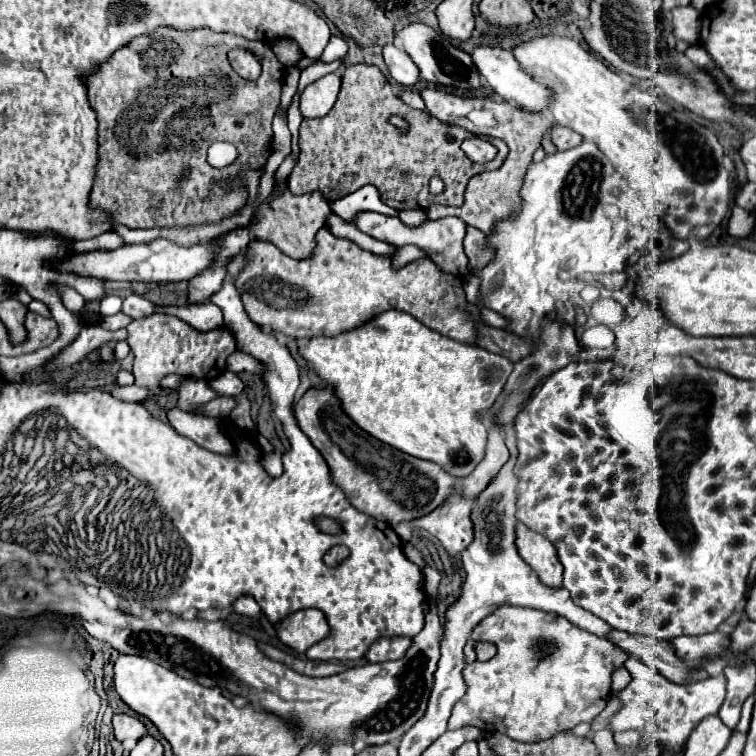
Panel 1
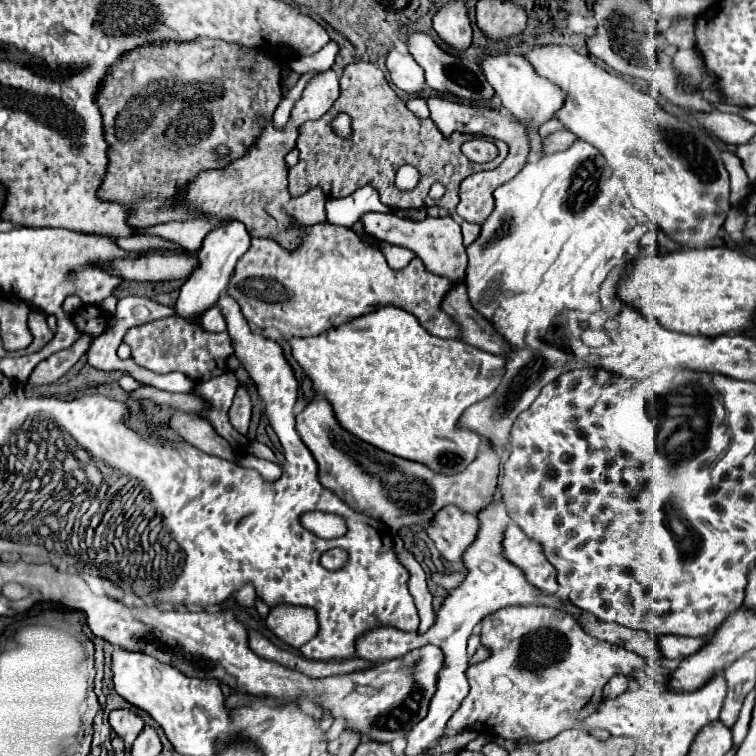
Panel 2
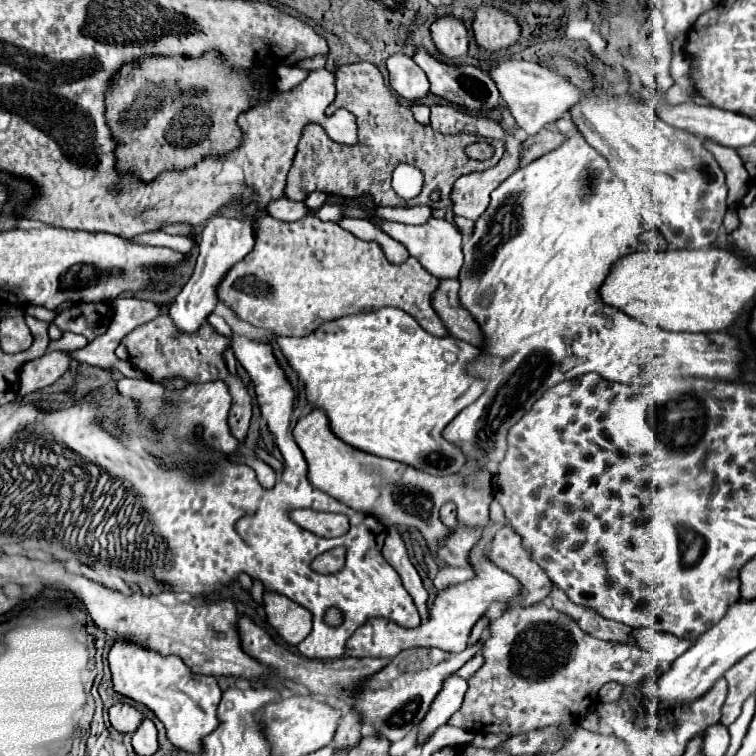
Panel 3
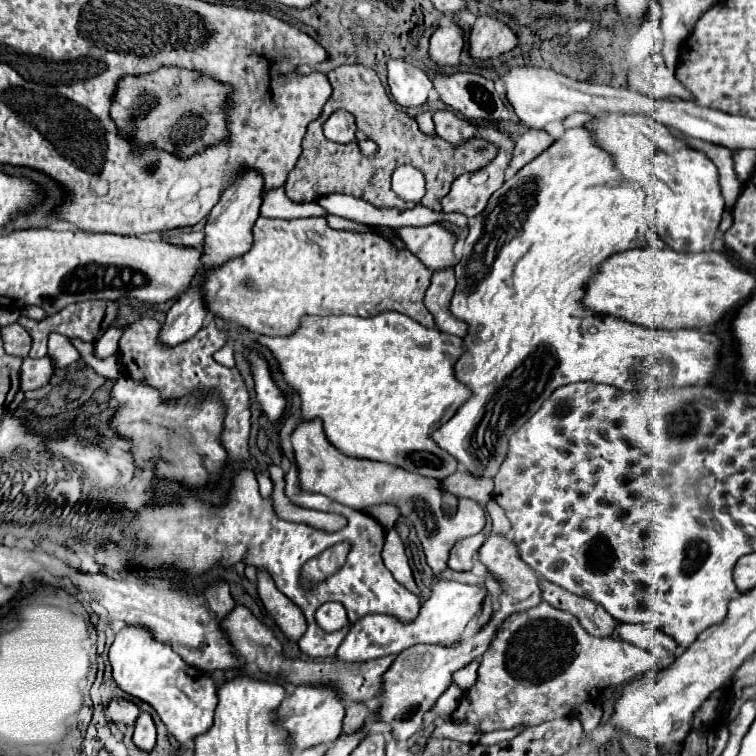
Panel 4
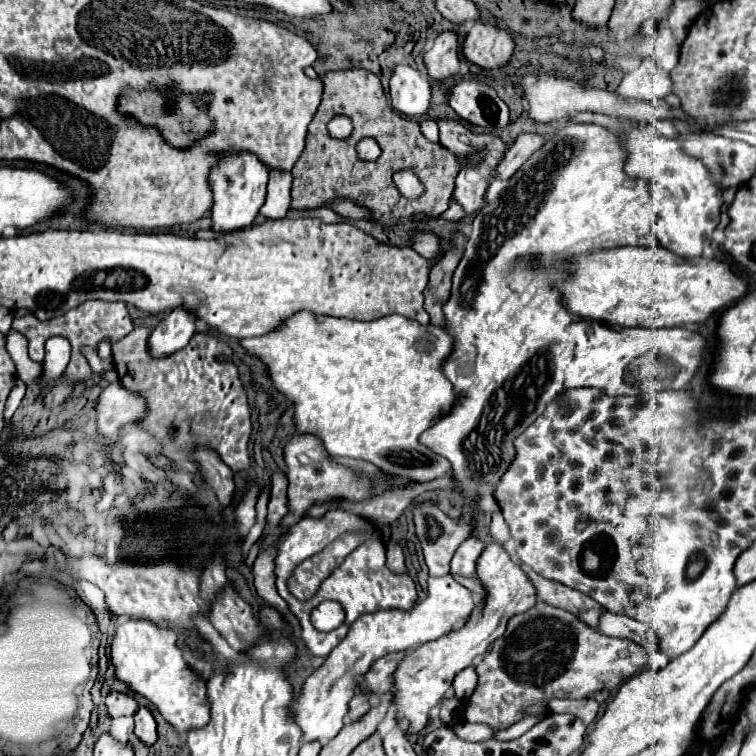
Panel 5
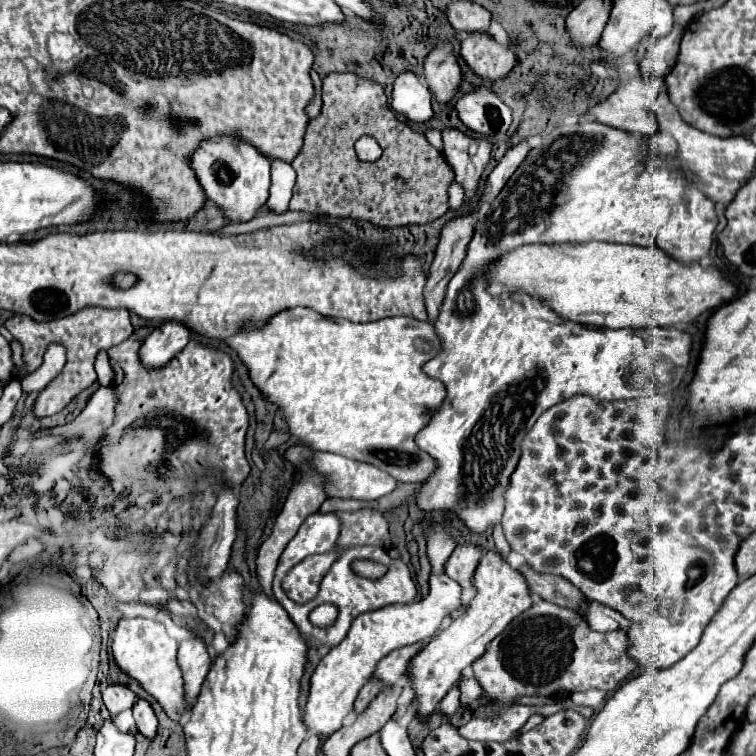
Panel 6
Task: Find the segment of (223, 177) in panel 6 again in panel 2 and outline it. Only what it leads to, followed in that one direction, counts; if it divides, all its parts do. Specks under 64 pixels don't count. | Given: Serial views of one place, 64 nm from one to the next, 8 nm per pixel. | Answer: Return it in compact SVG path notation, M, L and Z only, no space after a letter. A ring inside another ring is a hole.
M230 222L222 228L216 228L212 230L206 238L204 238L204 244L200 248L200 266L192 272L192 276L184 282L182 290L180 290L180 298L176 302L176 312L178 316L190 320L190 322L196 322L198 314L204 312L206 308L214 306L218 296L226 290L228 286L228 280L234 272L234 266L238 262L238 258L250 248L250 234L248 230L244 228L244 224L240 222Z

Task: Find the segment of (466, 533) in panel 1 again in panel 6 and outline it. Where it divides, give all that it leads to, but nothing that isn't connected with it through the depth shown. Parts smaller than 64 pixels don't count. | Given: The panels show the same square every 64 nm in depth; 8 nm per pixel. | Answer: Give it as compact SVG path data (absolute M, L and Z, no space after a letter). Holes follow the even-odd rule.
M460 544L452 558L446 562L446 574L450 578L454 578L456 582L460 582L460 586L470 586L472 584L472 576L474 576L474 570L480 562L480 556L484 554L482 546L476 546L476 544Z

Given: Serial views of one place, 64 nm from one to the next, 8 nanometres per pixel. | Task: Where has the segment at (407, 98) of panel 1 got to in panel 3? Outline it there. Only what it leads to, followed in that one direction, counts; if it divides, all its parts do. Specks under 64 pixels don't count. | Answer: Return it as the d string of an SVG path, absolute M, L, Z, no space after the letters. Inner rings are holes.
M412 104L410 110L418 122L422 122L422 124L430 122L430 108L426 104Z

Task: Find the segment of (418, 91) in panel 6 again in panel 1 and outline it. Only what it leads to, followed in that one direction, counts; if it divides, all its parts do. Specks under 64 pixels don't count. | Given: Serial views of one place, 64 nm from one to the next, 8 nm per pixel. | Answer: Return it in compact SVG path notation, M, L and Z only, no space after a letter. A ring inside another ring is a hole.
M386 44L382 54L384 54L384 62L396 82L410 88L420 80L420 72L418 72L416 64L412 62L412 58L404 50L396 48L394 44Z

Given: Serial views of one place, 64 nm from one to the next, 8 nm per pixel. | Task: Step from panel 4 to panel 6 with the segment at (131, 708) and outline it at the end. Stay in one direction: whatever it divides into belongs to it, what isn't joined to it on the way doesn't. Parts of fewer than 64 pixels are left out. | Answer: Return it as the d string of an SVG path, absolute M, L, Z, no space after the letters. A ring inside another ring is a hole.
M108 686L102 692L102 700L112 716L118 716L122 710L128 710L136 704L134 692L130 692L126 686Z

